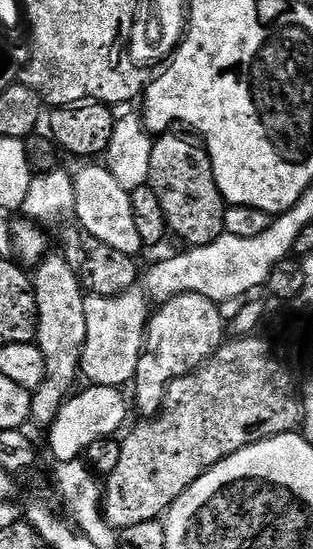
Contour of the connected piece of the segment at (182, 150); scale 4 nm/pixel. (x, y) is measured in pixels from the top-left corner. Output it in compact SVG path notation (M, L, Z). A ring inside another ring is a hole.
M163 135L155 140L152 149L150 185L160 197L167 230L181 235L185 244L201 247L225 234L226 200L220 191L218 172L199 142L191 143L184 135Z

